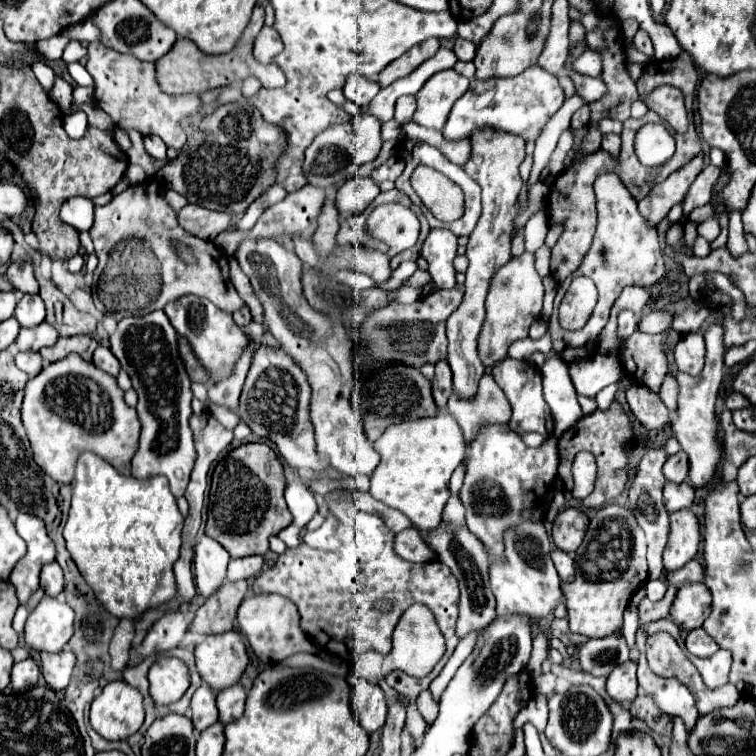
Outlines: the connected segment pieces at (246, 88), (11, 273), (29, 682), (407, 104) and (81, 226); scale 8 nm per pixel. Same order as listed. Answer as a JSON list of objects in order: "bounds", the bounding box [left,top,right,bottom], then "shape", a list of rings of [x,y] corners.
[{"bounds":[240,77,262,99],"shape":[[[250,77],[250,79],[246,79],[246,81],[242,83],[240,93],[242,93],[242,97],[244,97],[244,99],[248,99],[248,97],[252,97],[260,87],[262,87],[262,85],[260,85],[260,81],[258,81],[258,79],[254,79],[254,77]]]},{"bounds":[6,261,38,295],"shape":[[[14,261],[8,267],[6,277],[16,291],[22,291],[22,293],[28,293],[28,295],[38,293],[38,283],[34,279],[34,269],[32,269],[30,261]]]},{"bounds":[10,659,40,693],"shape":[[[24,659],[20,663],[14,663],[12,667],[10,686],[13,693],[24,693],[36,687],[40,679],[40,667],[34,663],[34,659]]]},{"bounds":[394,95,416,125],"shape":[[[404,95],[404,97],[400,97],[396,101],[396,115],[394,115],[394,119],[402,125],[404,121],[412,119],[414,111],[416,111],[416,99],[414,99],[414,95]]]},{"bounds":[60,199,94,231],"shape":[[[68,199],[60,209],[60,219],[78,231],[88,231],[94,221],[92,199]]]}]

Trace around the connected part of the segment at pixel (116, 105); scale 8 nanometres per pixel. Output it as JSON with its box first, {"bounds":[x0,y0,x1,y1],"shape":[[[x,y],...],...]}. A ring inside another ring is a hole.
{"bounds":[86,41,200,149],"shape":[[[94,41],[88,45],[88,61],[86,61],[86,69],[88,73],[94,77],[94,83],[96,83],[96,89],[94,89],[94,101],[100,109],[104,109],[112,121],[122,127],[122,129],[136,129],[140,131],[142,135],[158,135],[166,147],[170,149],[182,149],[182,145],[186,143],[188,135],[194,131],[188,129],[188,133],[184,129],[180,129],[178,121],[184,117],[184,115],[192,115],[192,113],[198,113],[200,109],[200,99],[198,95],[194,93],[188,93],[188,95],[168,95],[164,93],[158,83],[156,83],[156,77],[154,77],[154,63],[144,63],[144,61],[138,61],[136,57],[130,57],[126,53],[118,53],[114,49],[108,49],[104,47],[102,43]]]}

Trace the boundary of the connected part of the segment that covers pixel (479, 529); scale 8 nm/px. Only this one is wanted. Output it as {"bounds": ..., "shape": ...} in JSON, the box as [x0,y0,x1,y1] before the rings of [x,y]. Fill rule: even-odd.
{"bounds":[460,423,558,557],"shape":[[[506,423],[482,425],[476,437],[468,443],[468,455],[464,459],[466,475],[460,491],[460,501],[466,509],[468,529],[486,545],[490,557],[502,557],[502,533],[510,525],[520,521],[520,513],[526,507],[538,505],[538,497],[546,497],[558,473],[558,447],[550,437],[542,447],[530,449],[522,437],[514,433]]]}

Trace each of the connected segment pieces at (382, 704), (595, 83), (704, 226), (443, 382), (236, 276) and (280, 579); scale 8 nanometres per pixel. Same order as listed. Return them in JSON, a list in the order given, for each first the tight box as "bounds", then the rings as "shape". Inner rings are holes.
[{"bounds":[348,675,388,733],"shape":[[[348,675],[348,681],[354,691],[352,707],[354,707],[356,719],[364,727],[364,731],[374,733],[374,731],[382,729],[384,721],[386,721],[386,709],[388,709],[384,691],[378,685],[368,683],[366,679],[362,679],[358,675]]]},{"bounds":[568,61,606,103],"shape":[[[568,61],[568,75],[572,77],[572,81],[574,81],[574,85],[576,85],[576,93],[580,95],[580,97],[584,97],[588,103],[590,101],[596,101],[598,97],[602,97],[604,93],[606,93],[606,85],[604,85],[604,81],[600,79],[600,77],[584,77],[584,75],[578,75],[578,73],[574,73],[572,71],[572,63]]]},{"bounds":[698,213,720,243],"shape":[[[716,213],[712,219],[708,219],[708,221],[704,221],[704,223],[700,223],[700,225],[698,225],[698,235],[702,235],[704,239],[708,239],[710,243],[718,237],[718,233],[720,233],[718,213]]]},{"bounds":[432,361,452,409],"shape":[[[448,361],[436,363],[436,375],[432,379],[432,395],[438,409],[446,409],[446,401],[452,395],[452,371]]]},{"bounds":[229,257,264,323],"shape":[[[234,257],[229,261],[229,267],[230,280],[240,297],[249,307],[252,320],[257,323],[264,323],[264,319],[262,319],[262,307],[258,305],[258,299],[256,299],[256,294],[252,289],[247,275],[240,269],[239,264]]]},{"bounds":[254,489,458,743],"shape":[[[336,489],[332,491],[332,501],[328,503],[328,515],[338,521],[336,529],[332,529],[332,545],[340,547],[334,553],[318,551],[308,547],[306,543],[300,543],[294,549],[286,549],[274,563],[274,567],[262,571],[254,585],[254,593],[278,593],[288,597],[300,611],[300,625],[302,629],[322,647],[332,649],[334,653],[344,655],[344,641],[352,643],[352,653],[366,653],[366,651],[378,651],[382,655],[390,653],[390,639],[392,631],[402,617],[402,613],[412,603],[424,603],[436,617],[438,627],[442,635],[446,637],[446,647],[450,653],[444,653],[434,671],[422,679],[410,677],[402,671],[390,671],[384,679],[386,683],[402,693],[408,699],[408,719],[406,719],[406,731],[416,739],[416,743],[422,741],[428,723],[420,715],[416,707],[418,695],[430,687],[432,679],[442,671],[448,657],[454,653],[454,647],[458,645],[458,637],[454,637],[454,625],[458,619],[458,581],[442,565],[440,561],[430,561],[430,565],[406,565],[400,557],[394,557],[394,533],[386,529],[384,521],[380,517],[374,517],[370,513],[364,513],[358,509],[356,501],[352,499],[350,491],[348,497],[338,497],[338,493],[346,493],[348,489]],[[388,599],[394,601],[394,609],[390,613],[378,613],[374,609],[374,601]]]}]

